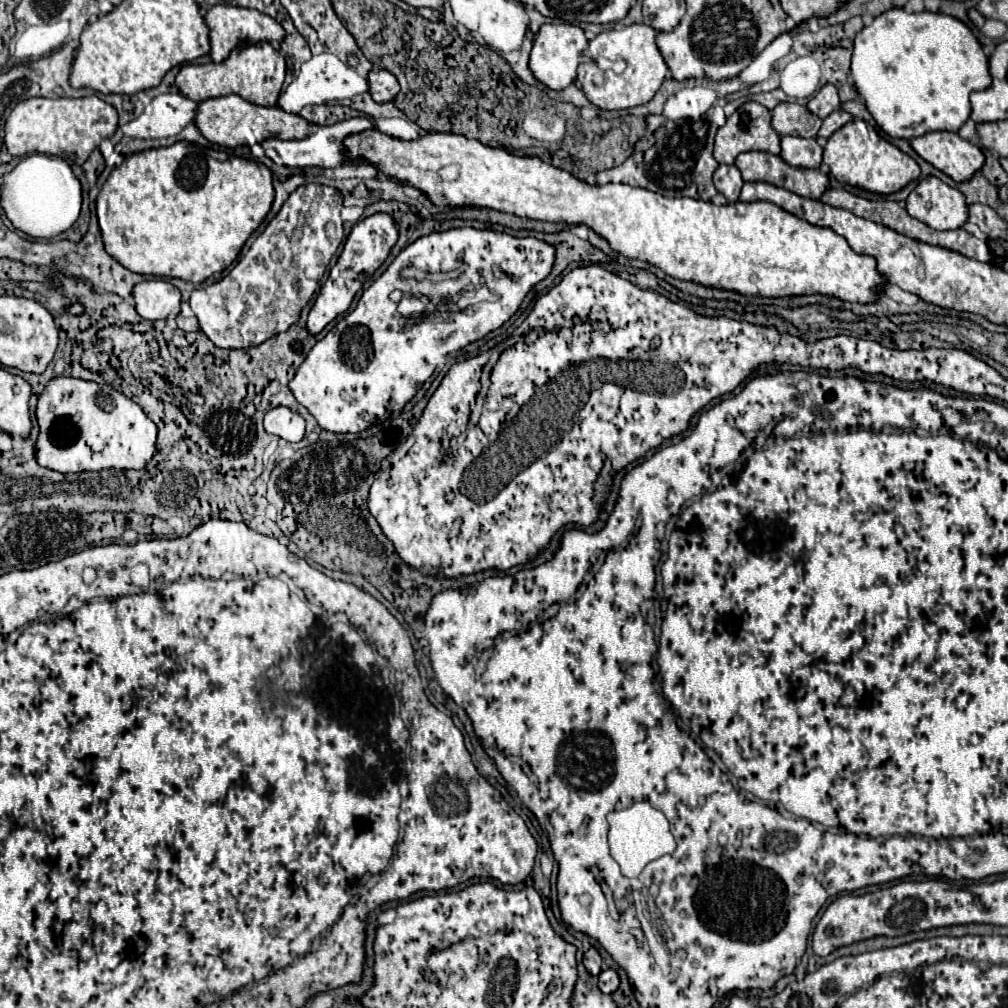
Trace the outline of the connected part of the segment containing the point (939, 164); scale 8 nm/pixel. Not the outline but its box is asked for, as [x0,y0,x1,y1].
[910,131,986,183]

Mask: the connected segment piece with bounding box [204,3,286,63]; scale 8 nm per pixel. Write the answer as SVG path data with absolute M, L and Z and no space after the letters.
M218 3L206 13L204 19L210 27L210 45L212 45L210 55L212 55L214 63L222 63L224 59L228 59L228 55L236 47L244 47L248 43L258 43L258 41L280 43L286 37L284 27L276 19L272 19L270 15L260 13L256 9L244 9L244 7L234 7L228 3Z

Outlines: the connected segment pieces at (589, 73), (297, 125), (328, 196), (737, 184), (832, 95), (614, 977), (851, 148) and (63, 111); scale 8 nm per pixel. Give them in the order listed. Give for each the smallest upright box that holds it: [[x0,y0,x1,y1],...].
[[578,25,668,109],[196,95,308,147],[190,183,344,349],[714,165,742,201],[808,85,840,119],[600,969,620,993],[824,119,920,195],[4,95,118,165]]

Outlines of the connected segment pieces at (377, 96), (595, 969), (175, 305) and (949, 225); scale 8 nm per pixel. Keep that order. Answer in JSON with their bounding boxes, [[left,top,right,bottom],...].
[[368,69,400,103],[582,947,602,975],[132,279,180,321],[906,177,968,231]]

